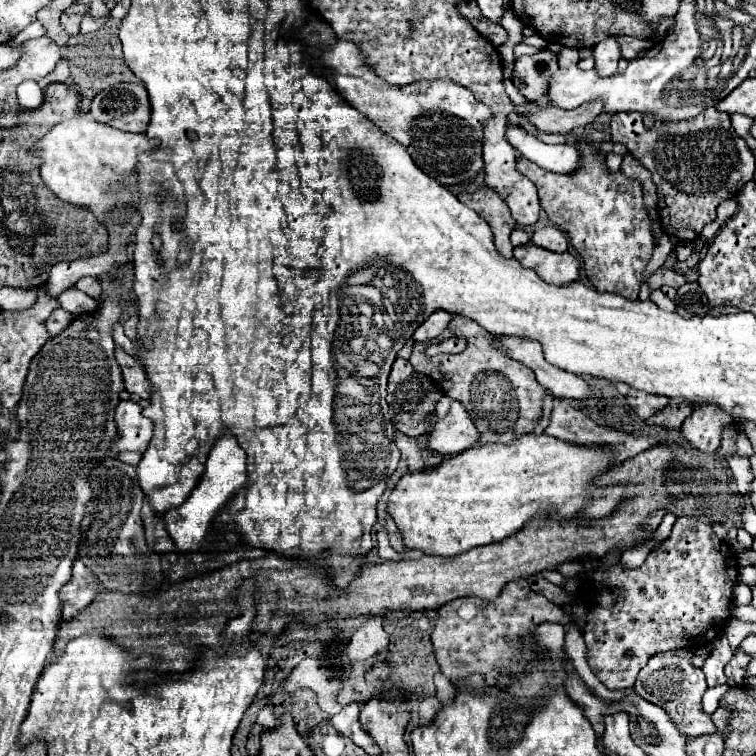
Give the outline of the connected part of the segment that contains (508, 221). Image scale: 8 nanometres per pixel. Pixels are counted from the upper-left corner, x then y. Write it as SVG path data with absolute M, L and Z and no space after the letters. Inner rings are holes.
M479 186L475 192L457 194L461 202L465 202L471 210L475 210L493 230L495 248L503 258L513 258L513 246L509 242L509 234L515 228L515 220L511 218L509 206L497 192L489 186Z

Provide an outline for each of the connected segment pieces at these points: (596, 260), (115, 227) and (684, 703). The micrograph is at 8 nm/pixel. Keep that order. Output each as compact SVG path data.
M581 144L579 152L585 156L585 168L573 176L545 172L535 164L529 164L525 158L519 158L517 168L537 186L541 206L549 220L567 232L565 236L571 246L583 258L589 282L599 292L617 292L627 300L637 300L643 268L651 260L655 248L651 220L643 206L641 184L625 178L621 172L609 174L603 156L593 154L587 144Z
M85 114L53 126L41 140L33 144L31 152L41 158L39 174L43 184L65 202L89 206L97 220L101 220L101 224L105 224L109 230L109 250L105 254L53 265L49 272L49 296L59 296L83 276L103 276L113 264L117 264L117 260L121 260L121 256L125 256L125 240L129 240L135 228L141 224L141 212L137 210L137 202L133 196L129 196L129 192L105 192L105 188L121 174L131 172L137 156L155 146L157 140L151 140L145 134L115 130L107 124L91 120Z
M677 648L669 652L659 652L651 656L645 668L641 668L637 682L633 686L641 698L645 698L651 704L657 704L665 708L671 716L671 720L681 728L681 732L689 738L699 738L703 734L715 734L717 728L711 720L711 714L703 712L701 698L707 690L705 674L701 668L695 668L689 660L689 650L687 648Z

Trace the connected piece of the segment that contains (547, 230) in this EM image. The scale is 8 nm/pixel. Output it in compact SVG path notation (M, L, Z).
M549 224L549 226L543 226L543 228L537 228L531 236L531 242L545 248L545 250L553 250L553 252L565 252L567 250L567 238L563 236L563 232Z

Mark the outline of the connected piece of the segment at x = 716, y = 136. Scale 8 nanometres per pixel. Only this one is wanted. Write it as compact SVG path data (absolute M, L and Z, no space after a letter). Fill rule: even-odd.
M707 108L705 112L701 112L701 116L695 116L693 120L681 120L677 124L655 124L653 128L645 128L637 112L617 114L611 118L611 140L623 142L629 154L633 154L653 174L653 182L659 194L657 212L661 226L667 236L673 236L677 240L695 240L701 234L701 228L717 218L717 206L727 198L735 198L737 190L741 190L741 186L753 178L753 152L749 150L745 140L739 138L731 128L729 114L717 108Z

